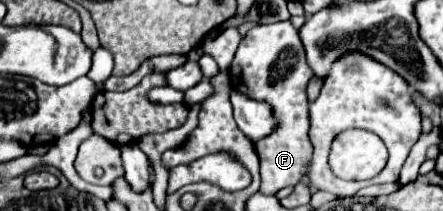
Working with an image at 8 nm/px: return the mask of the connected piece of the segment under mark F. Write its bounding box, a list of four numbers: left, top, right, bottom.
[231,20,313,194]

